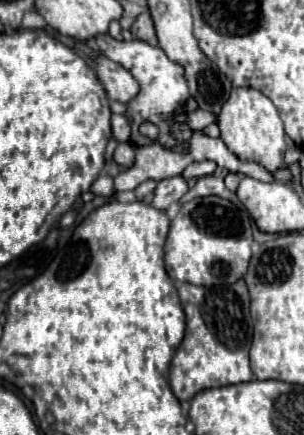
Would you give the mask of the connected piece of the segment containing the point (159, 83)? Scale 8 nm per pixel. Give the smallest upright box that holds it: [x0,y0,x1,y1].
[95,33,191,147]

